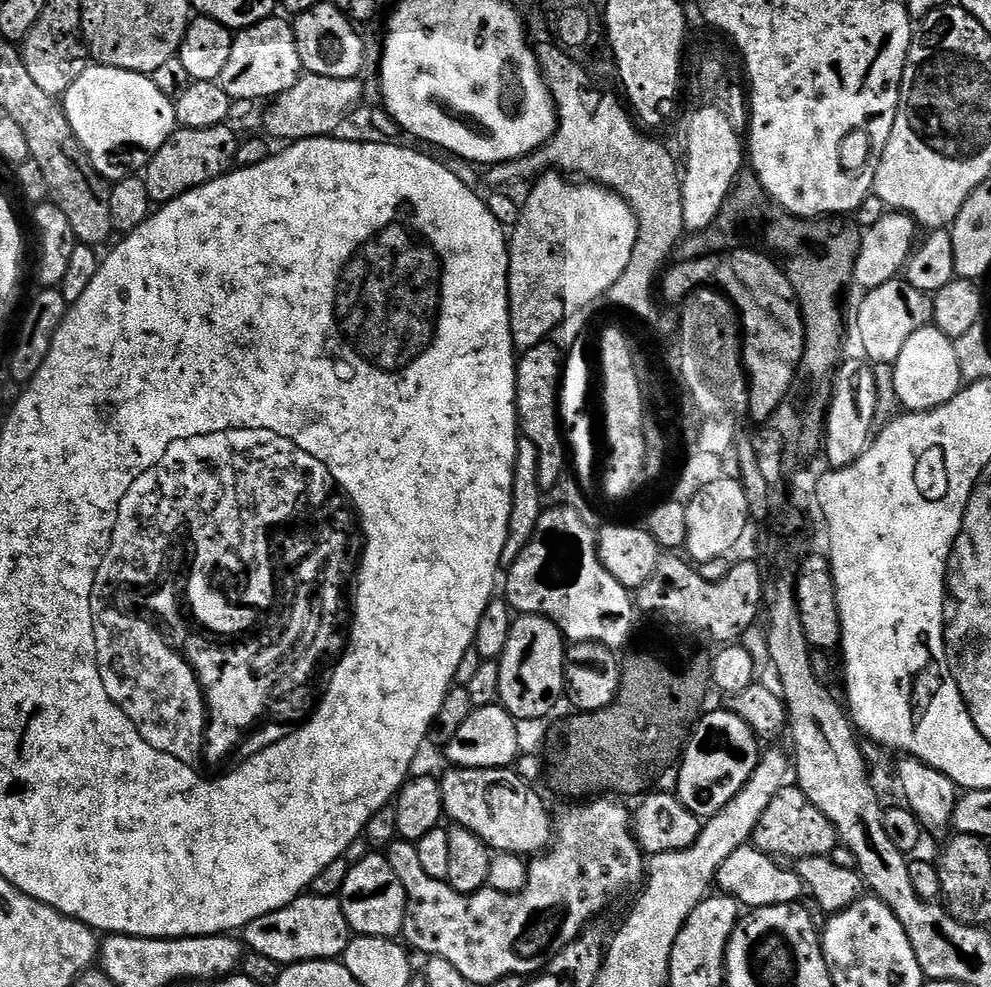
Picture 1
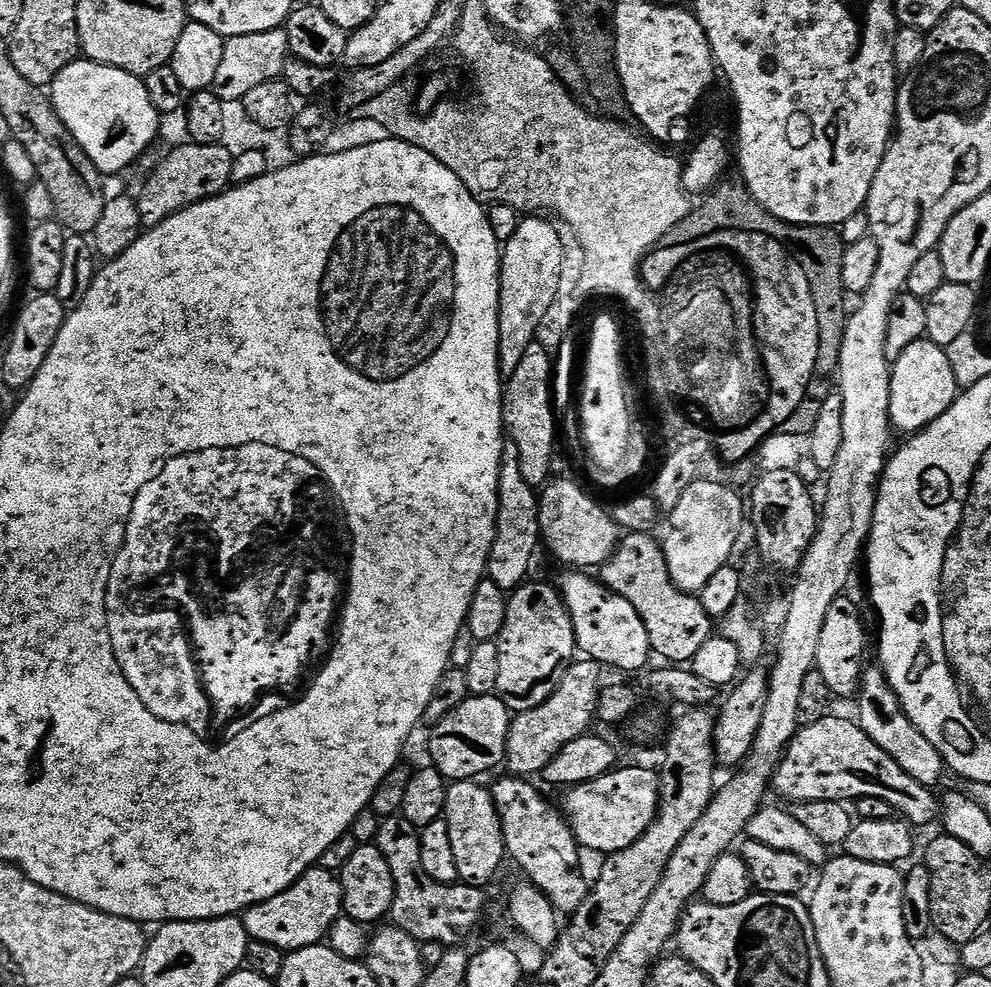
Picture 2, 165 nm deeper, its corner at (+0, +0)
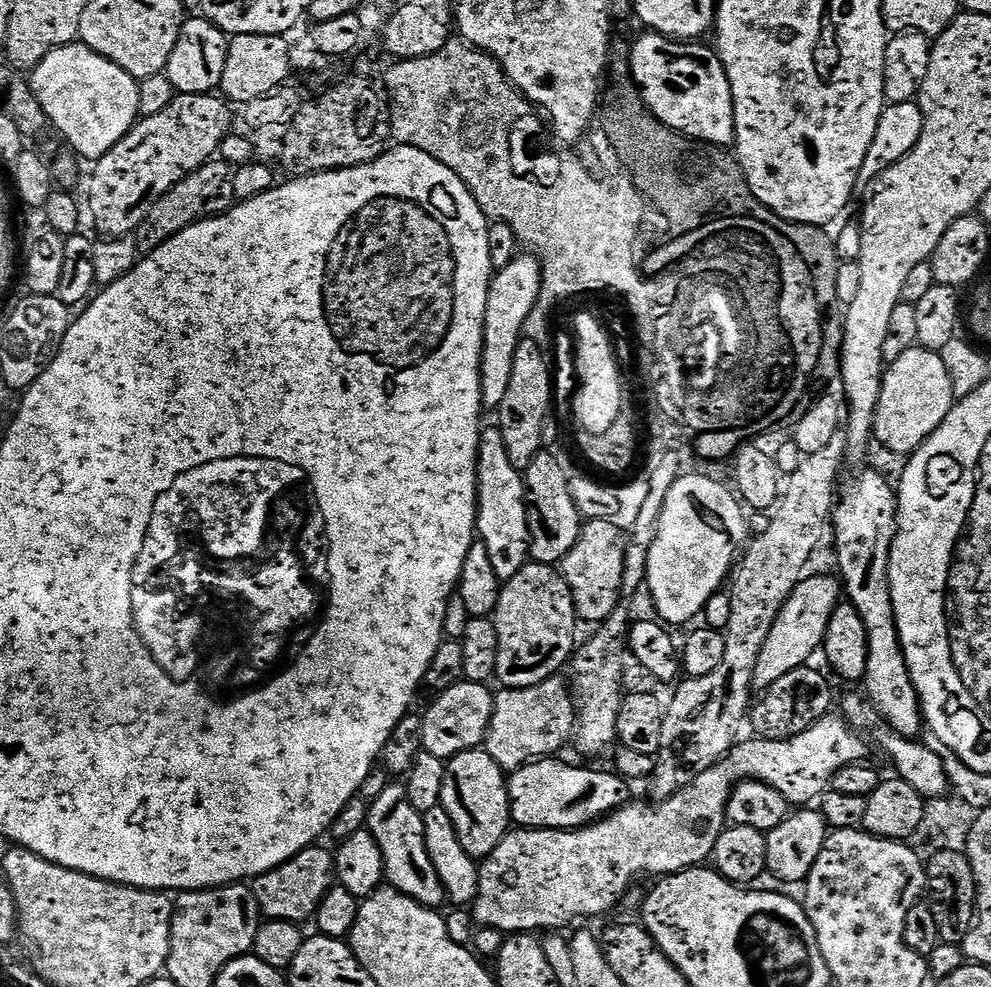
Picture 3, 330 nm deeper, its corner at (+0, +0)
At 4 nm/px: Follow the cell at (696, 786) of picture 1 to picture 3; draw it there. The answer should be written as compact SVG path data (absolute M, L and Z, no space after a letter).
M805 575L800 584L794 586L774 626L770 626L770 634L762 645L762 654L758 654L758 662L754 665L752 687L757 693L763 694L767 688L774 686L774 682L778 682L778 678L790 674L790 670L805 667L811 661L808 659L823 649L826 626L830 626L830 616L842 600L842 584L835 575L812 575Z

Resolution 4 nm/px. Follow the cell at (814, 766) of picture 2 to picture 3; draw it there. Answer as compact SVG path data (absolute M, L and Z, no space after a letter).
M823 716L814 722L814 726L810 726L810 730L802 730L802 734L789 740L745 739L737 743L713 768L698 774L690 786L678 790L669 800L648 804L628 802L584 828L516 828L509 831L502 842L498 842L494 854L487 856L480 864L480 889L470 908L475 923L486 928L496 928L505 934L536 934L541 931L539 928L564 930L567 924L583 916L600 916L610 911L635 885L632 883L636 876L643 872L651 878L663 878L674 872L683 872L685 868L703 865L712 855L714 842L718 842L724 833L724 815L728 800L732 797L732 789L745 780L761 780L766 786L778 790L778 794L782 794L789 805L811 805L831 785L834 774L849 768L851 764L869 759L868 744L856 733L859 731L847 719L837 716Z

